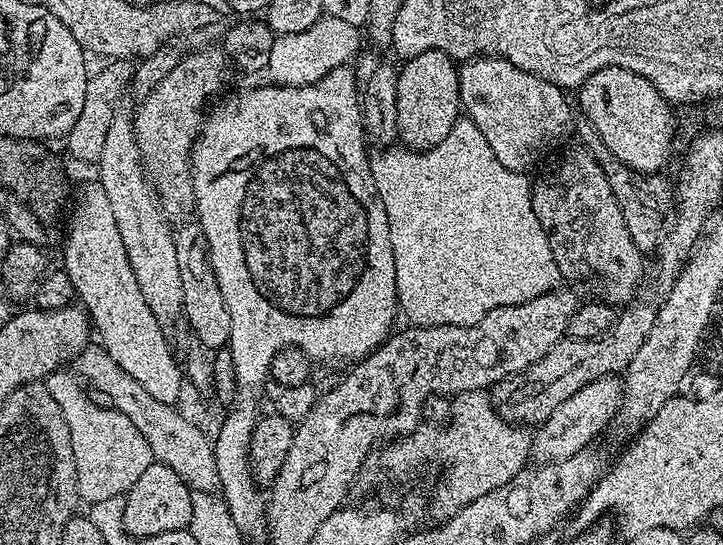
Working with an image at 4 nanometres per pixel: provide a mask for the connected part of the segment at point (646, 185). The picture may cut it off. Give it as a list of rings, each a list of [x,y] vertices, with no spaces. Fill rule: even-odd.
[[[579,119],[576,130],[577,126],[581,145],[593,154],[603,173],[609,178],[610,188],[613,190],[614,198],[618,200],[618,206],[621,207],[623,221],[626,222],[626,227],[630,230],[633,242],[637,244],[642,253],[651,253],[655,249],[656,241],[659,240],[660,233],[663,232],[666,223],[666,216],[663,216],[660,211],[667,204],[669,207],[670,204],[670,180],[667,180],[664,174],[645,174],[632,171],[630,166],[626,166],[610,152],[610,146],[606,146],[588,120]]]

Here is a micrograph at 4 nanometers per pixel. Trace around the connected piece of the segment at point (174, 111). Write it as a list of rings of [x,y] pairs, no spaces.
[[[197,47],[189,56],[187,53],[180,59],[178,66],[174,66],[174,70],[170,70],[170,74],[166,74],[166,78],[162,78],[162,82],[139,101],[140,109],[134,112],[140,158],[160,198],[160,207],[169,218],[180,216],[184,211],[188,214],[196,211],[192,146],[204,127],[208,96],[219,97],[225,91],[228,72],[230,61],[223,47]]]

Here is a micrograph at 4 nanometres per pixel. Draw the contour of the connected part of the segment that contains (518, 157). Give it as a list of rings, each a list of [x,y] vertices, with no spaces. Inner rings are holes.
[[[500,56],[472,57],[459,65],[458,78],[460,102],[467,117],[478,126],[478,130],[494,150],[498,162],[507,169],[519,173],[529,171],[528,168],[567,132],[569,126],[571,129],[573,118],[565,91],[553,83],[546,82],[545,79],[538,78],[537,75],[514,66],[509,60]]]

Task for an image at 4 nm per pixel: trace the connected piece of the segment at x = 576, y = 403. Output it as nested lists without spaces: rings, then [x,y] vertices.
[[[619,375],[603,376],[588,383],[573,397],[566,398],[566,401],[550,414],[550,418],[535,429],[531,451],[533,457],[539,463],[548,463],[572,457],[589,447],[608,422],[617,417],[622,401],[624,401],[624,385]]]

